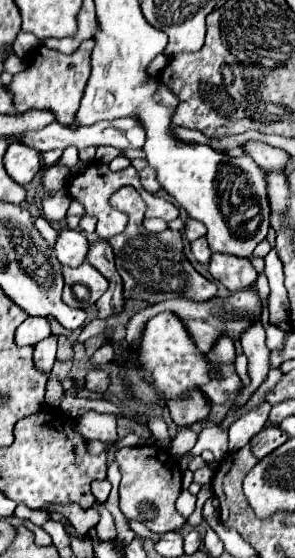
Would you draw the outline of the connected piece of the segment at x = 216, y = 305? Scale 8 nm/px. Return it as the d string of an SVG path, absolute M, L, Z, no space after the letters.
M253 287L245 289L245 291L237 291L229 297L213 297L213 301L187 301L187 297L175 297L163 303L155 303L149 309L137 311L135 317L131 317L131 321L127 323L127 341L129 345L135 345L141 337L143 325L147 323L149 317L161 313L161 311L173 311L175 315L179 315L183 319L183 323L187 325L191 337L195 339L197 347L207 353L207 349L211 349L211 345L215 345L215 337L219 337L219 333L227 333L227 337L231 337L233 341L239 339L239 333L243 333L243 329L247 329L247 325L251 325L251 321L255 317L261 317L261 311L265 309L265 303L259 297L259 291Z

